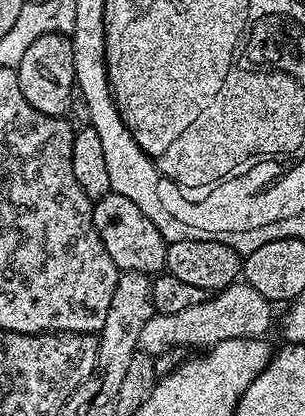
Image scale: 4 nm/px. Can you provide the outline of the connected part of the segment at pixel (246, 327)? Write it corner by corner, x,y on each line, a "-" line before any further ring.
236,283
208,295
205,303
199,303
197,307
177,311
177,315
155,312
141,330
139,349
152,355
170,349
206,351
212,345
225,343
225,339
266,338
271,329
271,309
272,302
267,301
265,295
253,291
253,287
245,283

